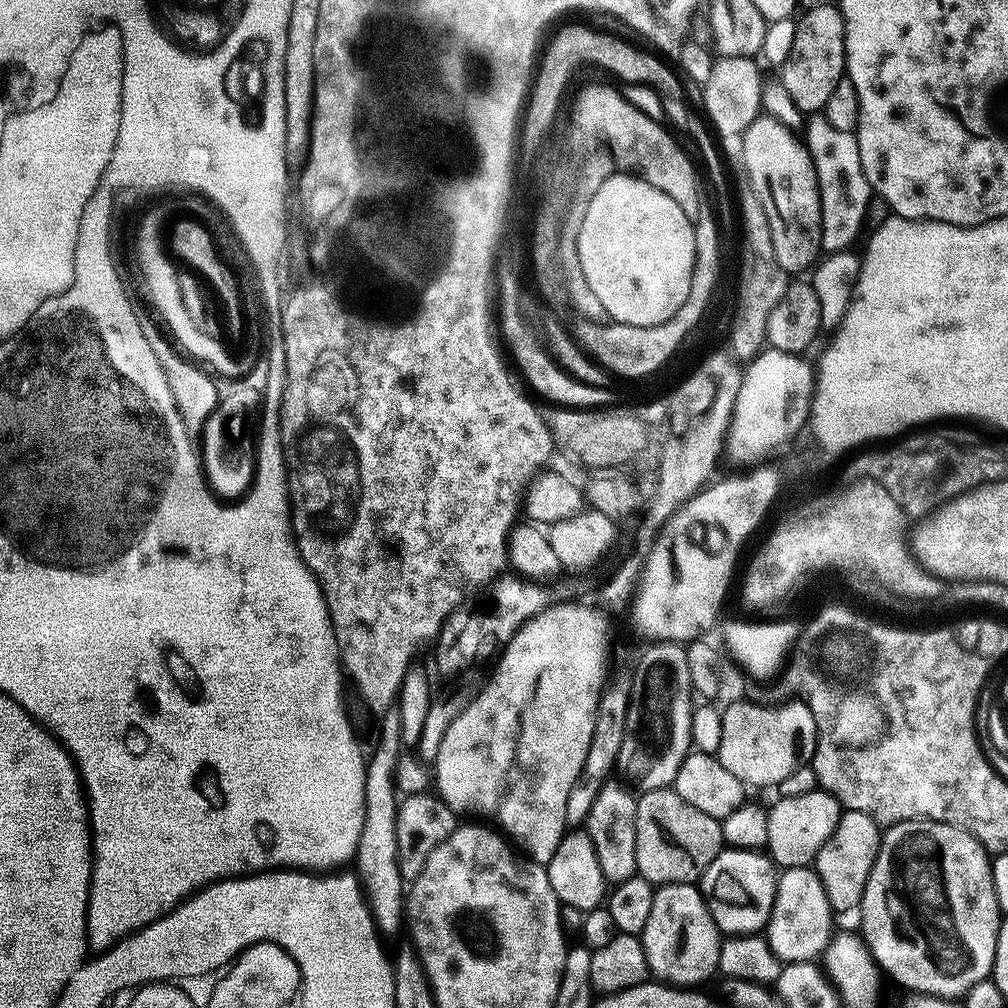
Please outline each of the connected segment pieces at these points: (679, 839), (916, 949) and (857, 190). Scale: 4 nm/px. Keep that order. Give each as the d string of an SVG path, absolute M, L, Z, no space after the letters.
M671 787L643 793L636 802L636 870L654 886L696 884L725 847L720 821L690 806Z
M903 820L900 824L891 825L880 837L878 858L870 870L870 878L866 882L866 890L862 894L862 902L858 909L863 943L873 956L877 967L885 977L897 980L912 994L960 998L968 992L970 986L989 979L992 974L992 963L996 957L996 942L1002 913L998 906L998 898L994 894L992 882L992 865L989 853L972 837L972 833L962 830L953 824L943 824L940 820Z
M811 115L804 126L804 143L811 154L819 180L820 247L825 253L849 249L865 225L872 191L861 166L855 133L837 130L823 118Z

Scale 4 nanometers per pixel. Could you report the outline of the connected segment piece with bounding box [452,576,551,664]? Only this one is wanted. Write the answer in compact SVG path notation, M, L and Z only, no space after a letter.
M513 576L514 578L506 577L497 579L491 587L492 606L490 612L474 614L468 617L461 626L456 643L452 646L454 652L452 654L459 663L484 662L484 659L495 652L498 644L502 646L509 643L513 634L525 621L532 619L549 607L551 600L544 588L545 585L516 576Z

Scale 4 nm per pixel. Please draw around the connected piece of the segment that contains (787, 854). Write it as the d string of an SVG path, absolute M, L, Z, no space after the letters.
M817 790L810 794L798 794L798 798L786 798L780 796L776 805L768 808L768 842L766 845L767 855L771 856L772 863L785 868L807 868L815 861L818 850L834 834L834 826L840 821L841 807L838 801L830 793Z

